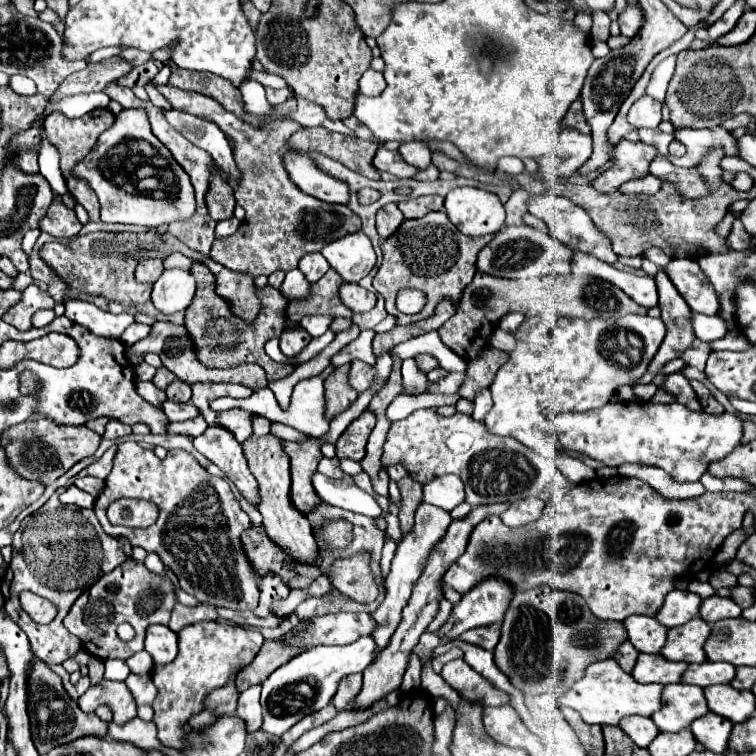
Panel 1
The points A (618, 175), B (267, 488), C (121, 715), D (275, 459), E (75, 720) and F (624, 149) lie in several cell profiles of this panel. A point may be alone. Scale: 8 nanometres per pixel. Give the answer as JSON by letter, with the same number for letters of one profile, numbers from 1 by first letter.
{"A":1,"B":2,"C":3,"D":2,"E":4,"F":1}

